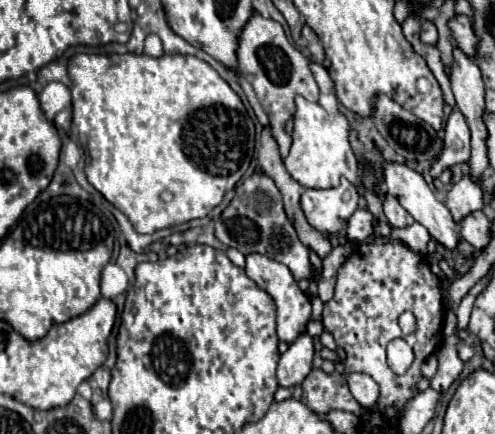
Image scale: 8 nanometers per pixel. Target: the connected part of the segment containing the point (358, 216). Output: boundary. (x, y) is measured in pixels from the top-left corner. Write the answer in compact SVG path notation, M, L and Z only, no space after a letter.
M356 209L352 213L352 217L348 219L348 227L346 227L346 235L348 235L350 243L358 243L358 241L370 237L372 231L374 231L372 213L366 209Z

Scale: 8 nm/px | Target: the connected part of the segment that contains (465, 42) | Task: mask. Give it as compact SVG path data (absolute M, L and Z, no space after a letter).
M456 15L452 21L450 21L450 29L452 29L452 37L456 41L456 45L460 45L460 49L464 49L464 53L468 53L468 57L474 57L476 51L478 51L478 35L472 27L472 21L470 17L464 17L464 15Z

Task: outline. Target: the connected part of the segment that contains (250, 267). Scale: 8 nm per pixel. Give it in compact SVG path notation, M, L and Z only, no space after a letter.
M250 253L246 255L246 275L256 281L256 285L260 289L264 289L276 303L276 329L278 329L278 339L284 341L284 343L294 343L304 331L306 331L306 325L308 325L308 319L310 319L310 299L306 293L300 291L300 287L296 285L292 273L288 267L284 267L282 263L278 261L272 261L268 259L266 255L260 255L260 253Z

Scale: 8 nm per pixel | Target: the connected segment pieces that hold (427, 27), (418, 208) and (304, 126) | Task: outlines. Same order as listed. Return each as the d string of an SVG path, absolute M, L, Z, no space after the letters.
M424 19L424 21L422 21L422 29L420 29L420 41L422 41L424 45L434 45L434 43L438 41L436 27L434 27L434 23L432 23L432 21L428 21L428 19Z
M388 165L384 171L384 185L386 185L386 193L396 197L400 201L400 205L414 217L414 221L418 221L420 225L424 225L428 229L428 233L442 243L448 251L456 251L460 245L460 231L456 229L456 221L452 219L448 207L444 203L440 203L434 195L434 191L428 187L428 183L424 181L424 177L420 173L416 173L414 169L410 169L408 165Z
M296 97L296 113L294 113L294 131L292 131L292 149L284 159L288 173L305 188L330 189L337 187L340 178L346 177L364 197L362 183L358 177L358 161L348 141L350 123L346 115L330 115L322 109L320 103L306 101L304 97Z

